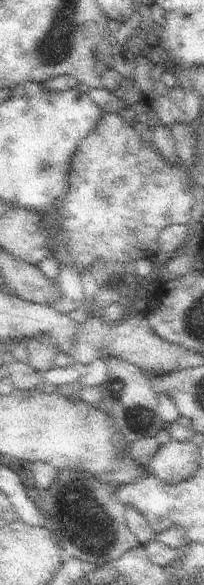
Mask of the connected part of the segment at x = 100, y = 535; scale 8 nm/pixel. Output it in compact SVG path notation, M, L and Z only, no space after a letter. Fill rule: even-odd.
M67 468L59 472L61 476L57 476L55 482L45 492L45 498L41 502L41 512L45 514L43 518L49 520L47 526L57 536L61 548L69 556L101 566L107 560L117 560L127 550L139 548L139 542L129 532L125 522L125 506L117 500L117 490L119 490L117 486L103 484L97 478L91 478L87 472L75 472ZM81 554L101 556L101 558L85 558Z

